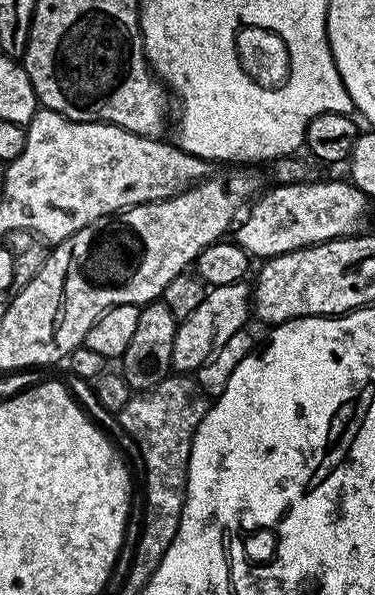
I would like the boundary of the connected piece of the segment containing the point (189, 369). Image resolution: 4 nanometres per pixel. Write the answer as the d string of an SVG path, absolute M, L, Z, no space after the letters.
M246 283L211 288L201 306L197 306L189 318L178 321L173 338L172 369L179 374L191 374L202 368L221 346L225 346L225 342L229 342L229 338L233 338L233 334L248 327L247 319L252 316L253 292Z

